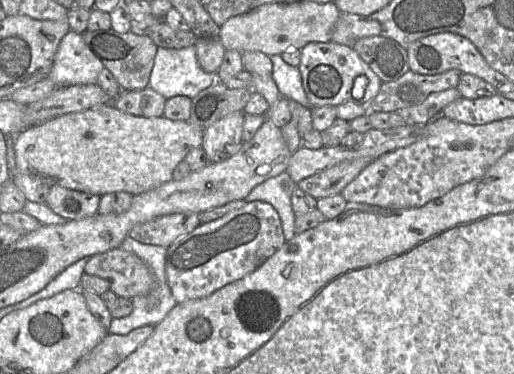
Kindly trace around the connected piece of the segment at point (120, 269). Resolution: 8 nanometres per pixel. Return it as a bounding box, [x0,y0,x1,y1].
[84,249,154,297]

